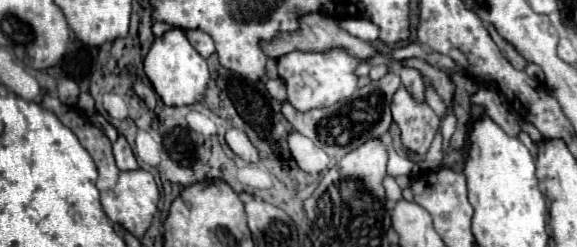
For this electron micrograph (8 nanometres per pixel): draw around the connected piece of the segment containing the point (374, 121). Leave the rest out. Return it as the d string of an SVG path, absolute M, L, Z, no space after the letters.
M388 72L384 78L380 80L372 80L368 86L360 88L352 98L344 100L342 104L334 104L330 108L322 108L322 110L308 110L308 112L298 112L294 110L288 102L282 102L282 114L284 118L296 128L300 130L300 134L308 136L316 146L320 146L328 156L340 160L344 154L348 154L350 150L358 148L360 144L364 144L368 138L376 136L380 138L382 134L388 132L390 124L392 124L392 116L390 116L390 102L394 92L400 88L400 76L396 72Z

